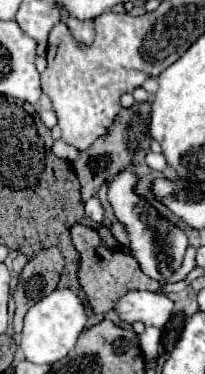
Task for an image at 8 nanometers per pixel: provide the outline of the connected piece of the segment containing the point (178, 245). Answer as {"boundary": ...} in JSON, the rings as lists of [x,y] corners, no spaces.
{"boundary":[[[133,167],[119,171],[117,175],[113,175],[107,181],[107,185],[109,185],[107,199],[113,207],[117,221],[125,227],[125,231],[129,235],[131,243],[129,243],[127,251],[135,257],[135,261],[139,263],[139,267],[145,275],[153,277],[159,283],[165,283],[167,277],[171,277],[183,263],[183,255],[187,249],[187,235],[183,229],[173,225],[167,217],[161,217],[161,213],[149,201],[145,201],[141,195],[135,193],[137,181],[139,181],[139,177],[133,171]]]}

